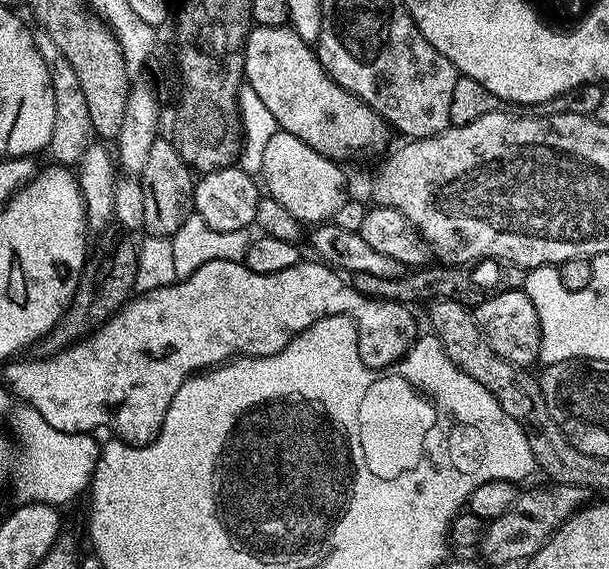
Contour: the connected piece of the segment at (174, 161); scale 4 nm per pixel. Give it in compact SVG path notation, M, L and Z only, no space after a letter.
M157 136L154 140L154 148L150 148L150 157L142 172L138 175L142 184L142 196L146 200L146 220L144 230L149 235L159 238L168 238L174 235L188 217L194 214L192 204L192 188L194 174L189 166L180 158L176 145L172 140L164 136Z

